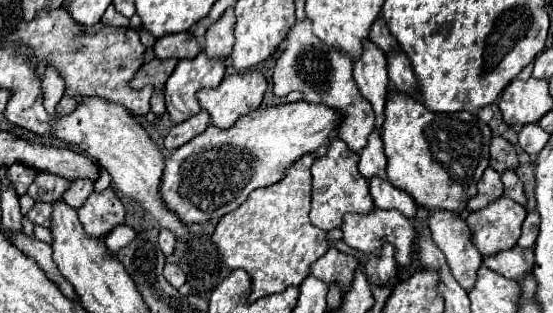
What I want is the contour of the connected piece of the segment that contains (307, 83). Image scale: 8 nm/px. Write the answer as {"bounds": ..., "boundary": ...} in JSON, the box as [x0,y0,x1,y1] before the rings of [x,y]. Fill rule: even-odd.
{"bounds":[274,19,374,153],"boundary":[[[304,19],[296,23],[286,41],[284,51],[274,65],[274,95],[286,97],[290,91],[302,91],[304,99],[310,103],[322,103],[338,109],[344,117],[338,127],[338,137],[348,145],[350,151],[360,153],[366,147],[368,135],[374,131],[374,111],[372,105],[360,95],[356,81],[352,77],[352,61],[348,55],[342,55],[338,49],[328,47],[322,39],[312,33],[312,21]]]}

